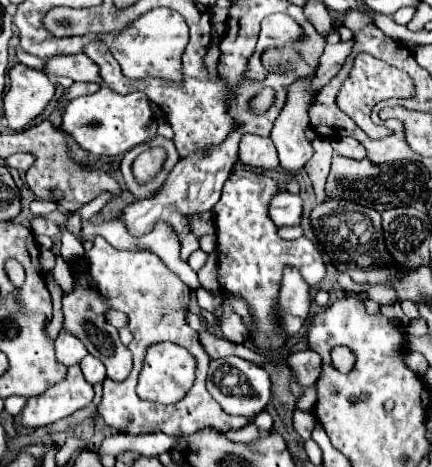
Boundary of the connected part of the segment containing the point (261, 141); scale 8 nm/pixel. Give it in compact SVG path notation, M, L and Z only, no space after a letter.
M245 134L239 142L239 160L249 168L261 170L277 170L277 150L273 150L271 138L261 138L253 134Z

